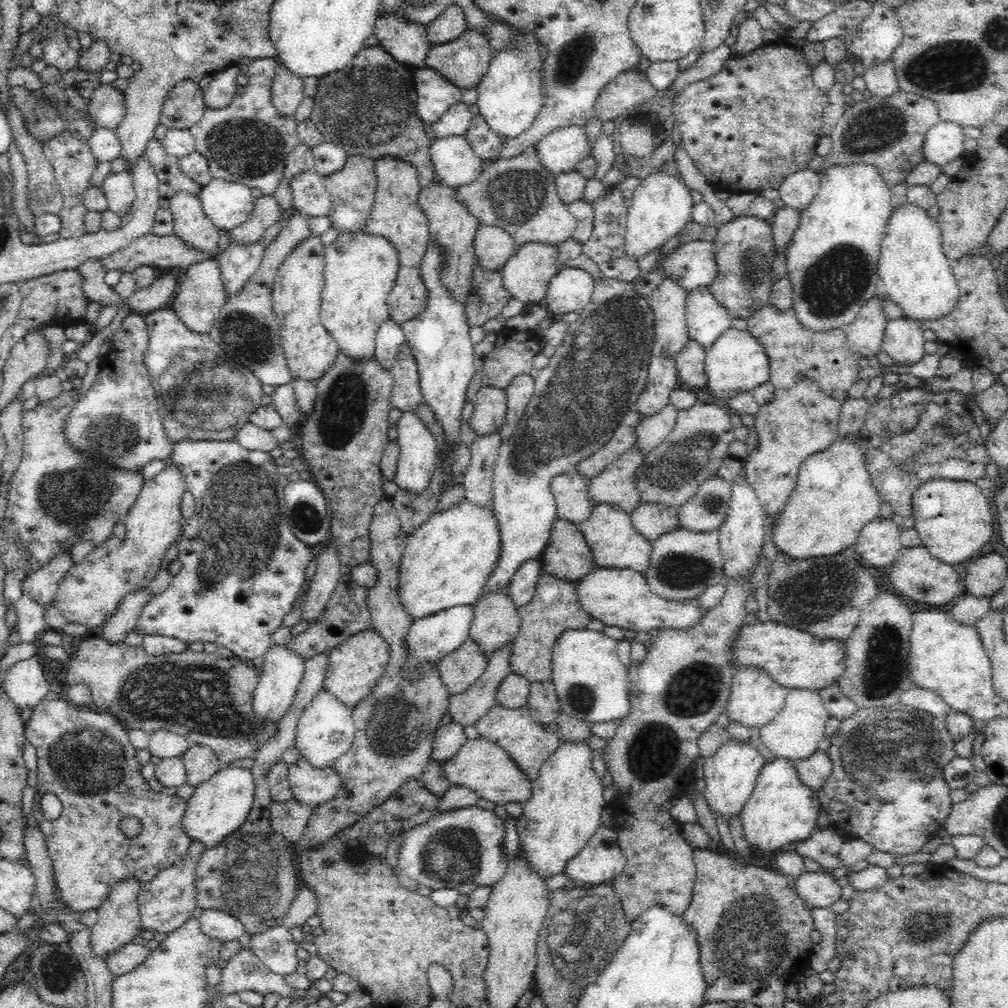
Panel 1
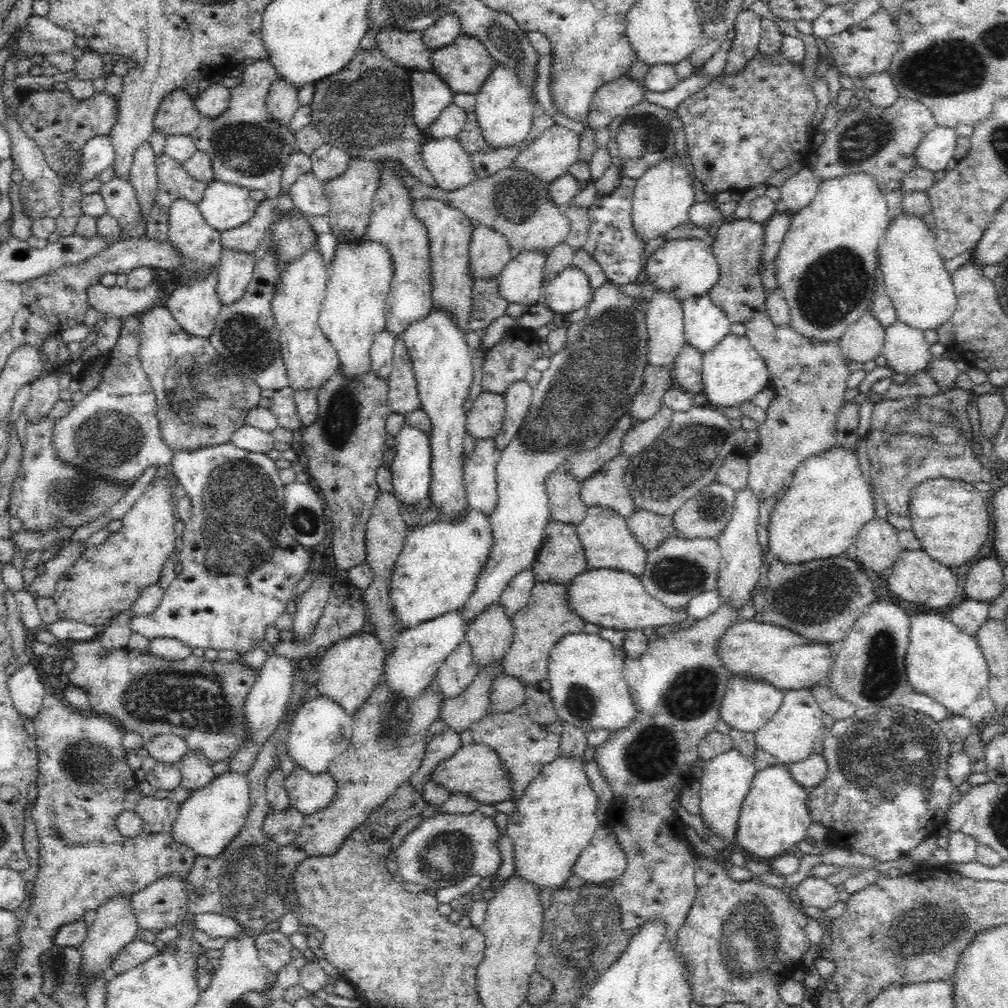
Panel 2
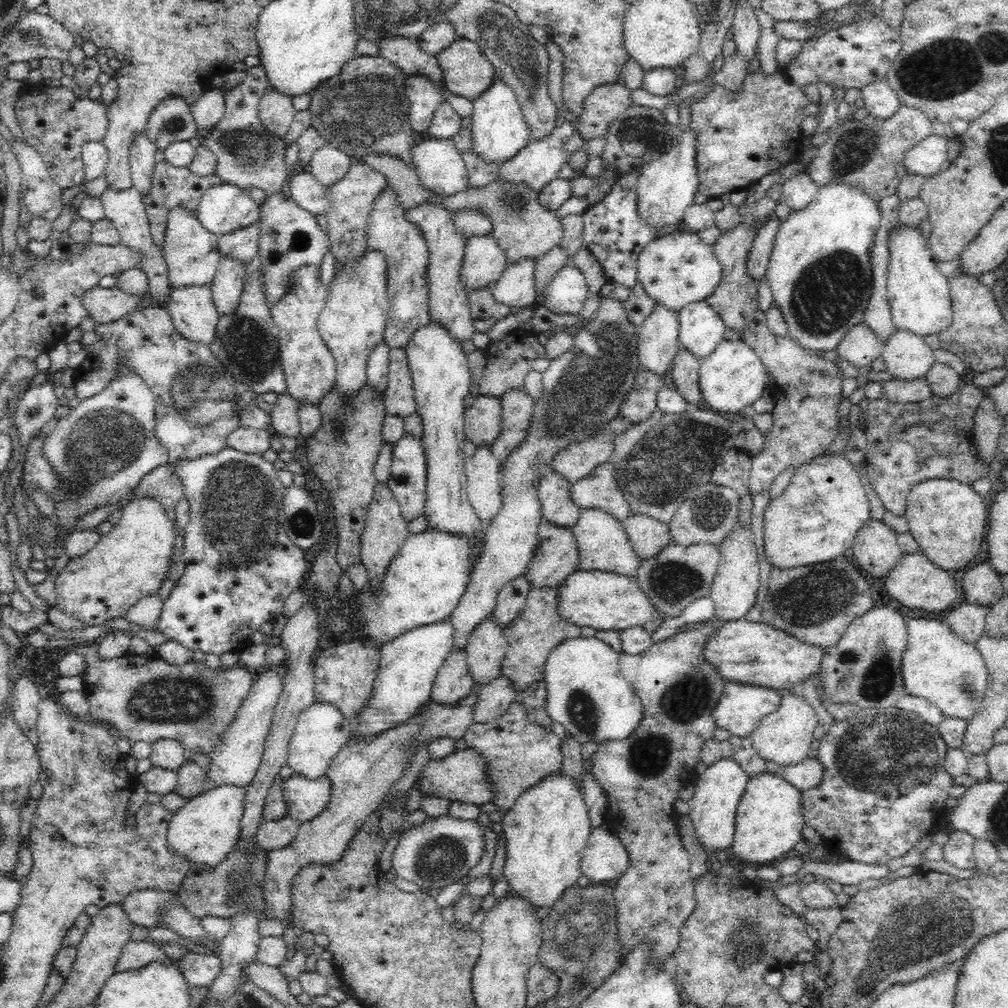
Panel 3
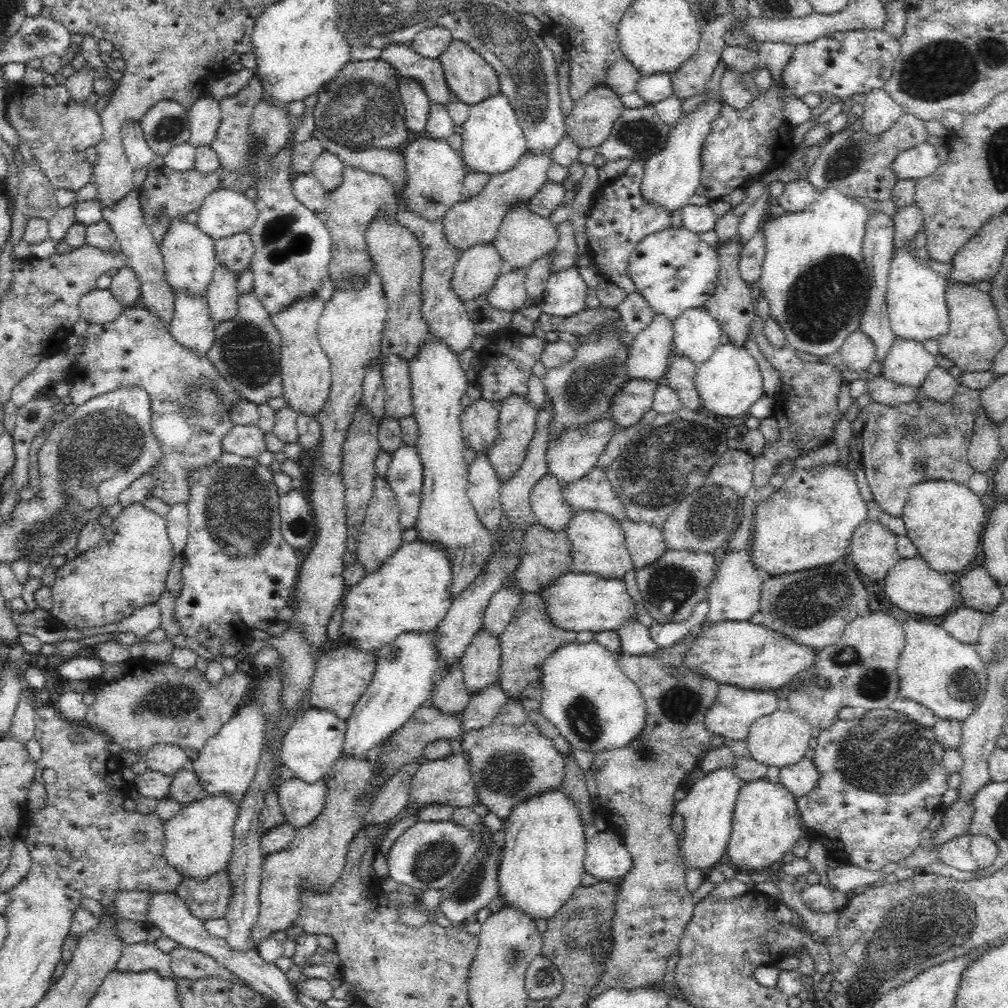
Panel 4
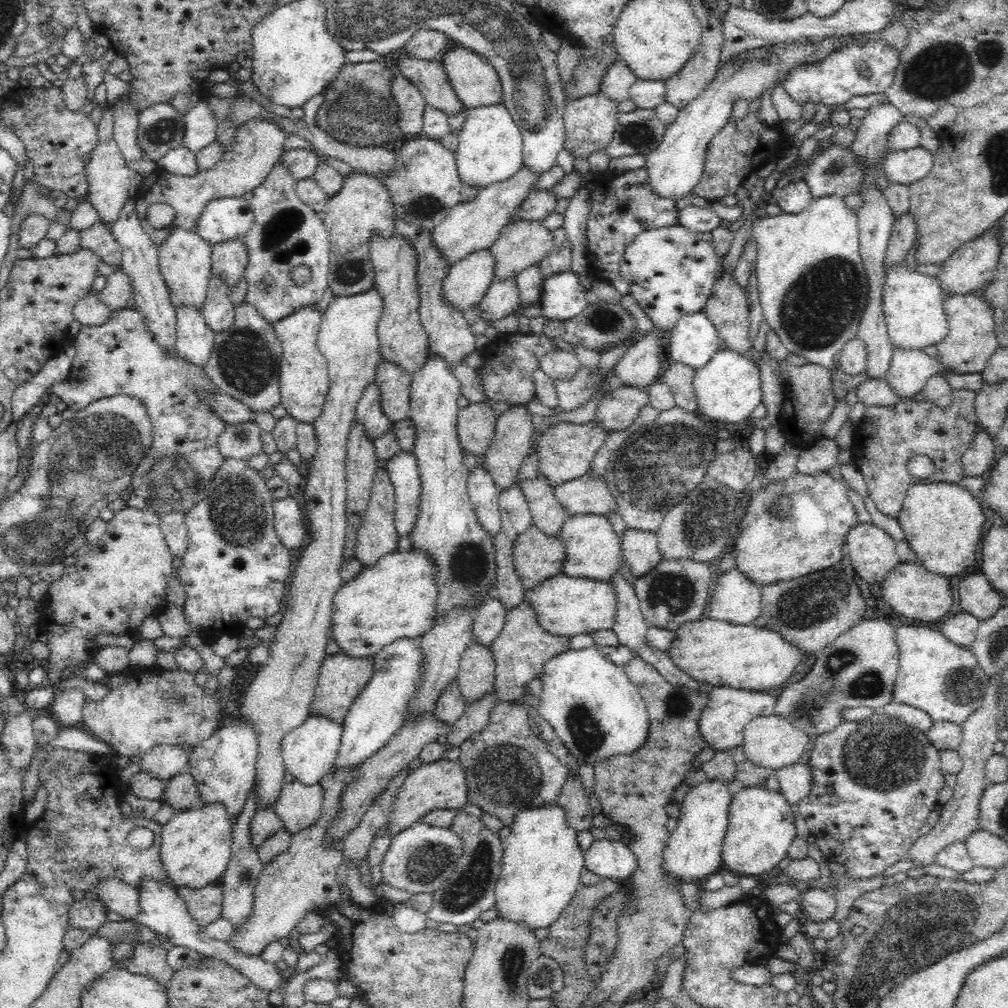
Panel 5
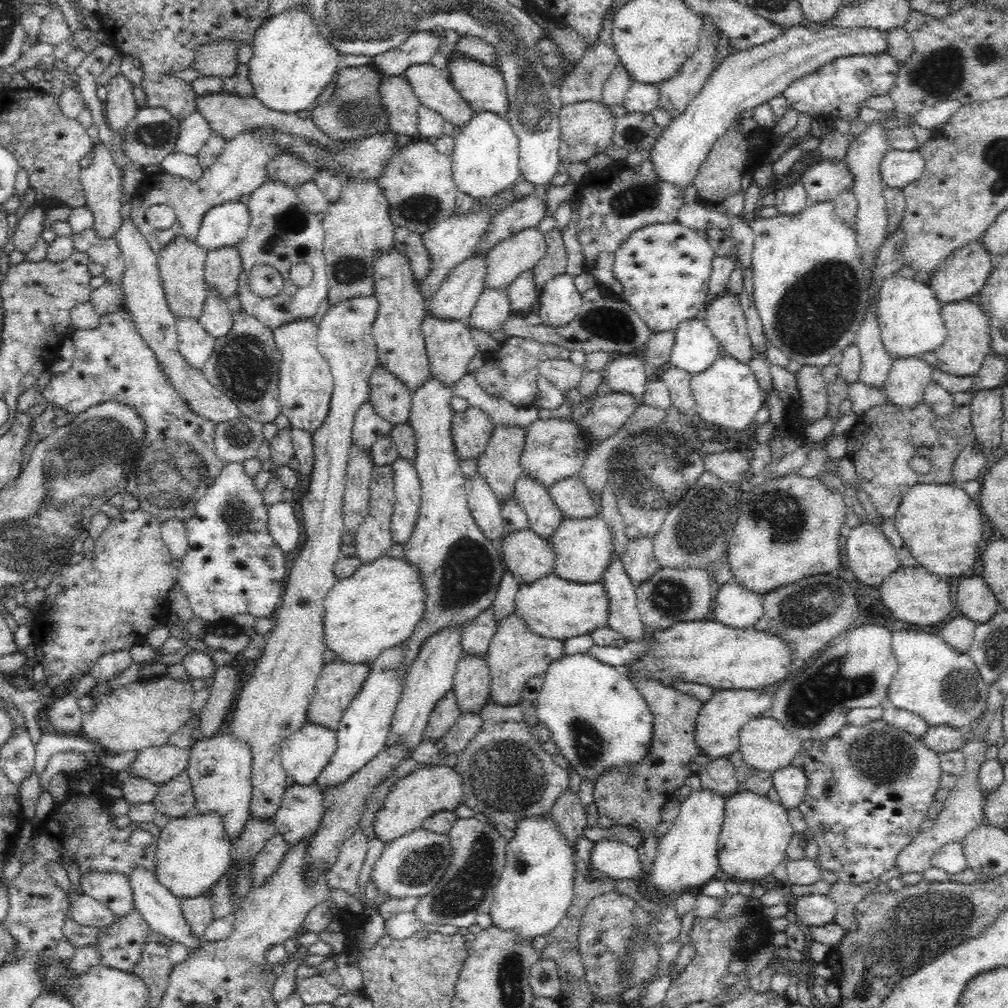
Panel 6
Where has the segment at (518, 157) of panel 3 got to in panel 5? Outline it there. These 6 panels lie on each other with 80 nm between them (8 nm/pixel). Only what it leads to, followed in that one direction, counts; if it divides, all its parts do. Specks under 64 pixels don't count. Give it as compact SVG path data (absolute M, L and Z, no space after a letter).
M522 164L510 178L494 182L480 189L471 202L458 203L448 212L446 219L434 230L434 243L450 265L459 262L476 250L488 249L498 239L500 232L509 224L511 216L522 206L528 195L534 192L534 185L540 174Z

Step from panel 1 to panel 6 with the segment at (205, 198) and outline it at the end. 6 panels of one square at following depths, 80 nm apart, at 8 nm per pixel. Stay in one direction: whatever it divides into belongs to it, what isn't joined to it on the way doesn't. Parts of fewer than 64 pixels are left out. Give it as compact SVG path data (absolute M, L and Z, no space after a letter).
M240 201L212 206L201 221L197 242L206 251L238 245L250 228L250 211Z

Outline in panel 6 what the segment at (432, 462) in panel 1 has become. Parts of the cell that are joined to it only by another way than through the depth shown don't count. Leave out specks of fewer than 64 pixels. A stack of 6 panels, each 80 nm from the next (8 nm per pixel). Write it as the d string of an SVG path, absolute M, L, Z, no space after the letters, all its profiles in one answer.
M398 456L392 462L395 499L391 518L392 540L396 544L405 544L410 538L421 505L421 487L419 476L412 460Z

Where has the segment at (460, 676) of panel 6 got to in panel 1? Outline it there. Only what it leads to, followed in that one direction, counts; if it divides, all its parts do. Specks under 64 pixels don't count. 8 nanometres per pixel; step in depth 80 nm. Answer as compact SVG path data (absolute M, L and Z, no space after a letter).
M507 586L486 590L473 604L470 636L488 656L500 646L513 642L521 627L519 608Z

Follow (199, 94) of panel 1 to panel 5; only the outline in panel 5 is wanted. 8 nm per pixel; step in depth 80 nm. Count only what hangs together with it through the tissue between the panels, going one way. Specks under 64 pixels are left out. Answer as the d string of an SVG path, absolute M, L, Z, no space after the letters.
M159 102L138 113L139 145L148 160L156 162L169 150L183 146L185 115L169 102Z

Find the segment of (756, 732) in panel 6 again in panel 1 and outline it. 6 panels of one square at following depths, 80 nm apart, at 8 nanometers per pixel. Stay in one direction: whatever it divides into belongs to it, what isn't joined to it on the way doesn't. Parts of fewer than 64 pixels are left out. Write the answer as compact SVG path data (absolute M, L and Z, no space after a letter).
M790 689L784 709L760 730L762 743L775 757L786 757L796 762L806 759L818 750L818 744L826 736L825 726L830 719L820 692L807 689Z

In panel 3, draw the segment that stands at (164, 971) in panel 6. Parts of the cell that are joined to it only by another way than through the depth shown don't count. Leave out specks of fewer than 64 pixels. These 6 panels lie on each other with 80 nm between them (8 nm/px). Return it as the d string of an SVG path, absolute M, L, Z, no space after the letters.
M130 939L124 945L120 959L115 965L115 970L124 972L126 970L140 969L155 961L168 963L169 959L164 951L158 945L155 945L151 939L146 941Z

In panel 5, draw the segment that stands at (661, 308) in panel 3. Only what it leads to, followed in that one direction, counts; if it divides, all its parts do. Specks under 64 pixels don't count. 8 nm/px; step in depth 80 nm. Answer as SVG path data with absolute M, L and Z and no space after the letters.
M654 328L632 342L624 356L615 364L616 381L645 388L660 380L668 352L668 332Z

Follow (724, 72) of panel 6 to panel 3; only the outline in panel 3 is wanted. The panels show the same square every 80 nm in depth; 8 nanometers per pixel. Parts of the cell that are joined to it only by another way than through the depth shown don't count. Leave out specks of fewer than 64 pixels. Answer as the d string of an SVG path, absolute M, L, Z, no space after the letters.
M688 129L681 135L676 135L674 139L670 151L662 153L656 160L642 166L636 184L636 207L639 218L649 228L657 231L683 222L686 210L695 204L694 194L699 186L694 158L694 131Z

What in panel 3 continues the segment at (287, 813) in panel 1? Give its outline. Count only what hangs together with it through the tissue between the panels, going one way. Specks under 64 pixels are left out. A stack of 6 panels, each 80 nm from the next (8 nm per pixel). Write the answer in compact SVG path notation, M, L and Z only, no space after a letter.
M286 814L277 820L263 820L259 825L256 838L257 843L266 850L276 850L288 846L298 835L300 821L292 819Z

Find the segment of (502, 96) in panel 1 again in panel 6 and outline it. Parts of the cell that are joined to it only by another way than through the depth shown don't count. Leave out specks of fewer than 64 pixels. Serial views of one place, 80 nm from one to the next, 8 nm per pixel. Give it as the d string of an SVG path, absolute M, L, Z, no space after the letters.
M489 110L472 112L468 124L460 127L460 133L455 137L451 157L457 189L472 196L475 202L484 201L521 180L519 138L504 114Z

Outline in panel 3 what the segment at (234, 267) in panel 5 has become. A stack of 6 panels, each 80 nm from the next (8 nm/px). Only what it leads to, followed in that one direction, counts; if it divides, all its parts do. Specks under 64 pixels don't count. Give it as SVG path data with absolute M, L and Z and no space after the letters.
M262 214L253 224L245 228L218 235L220 255L236 258L240 263L248 264L259 254L260 224L262 224Z

